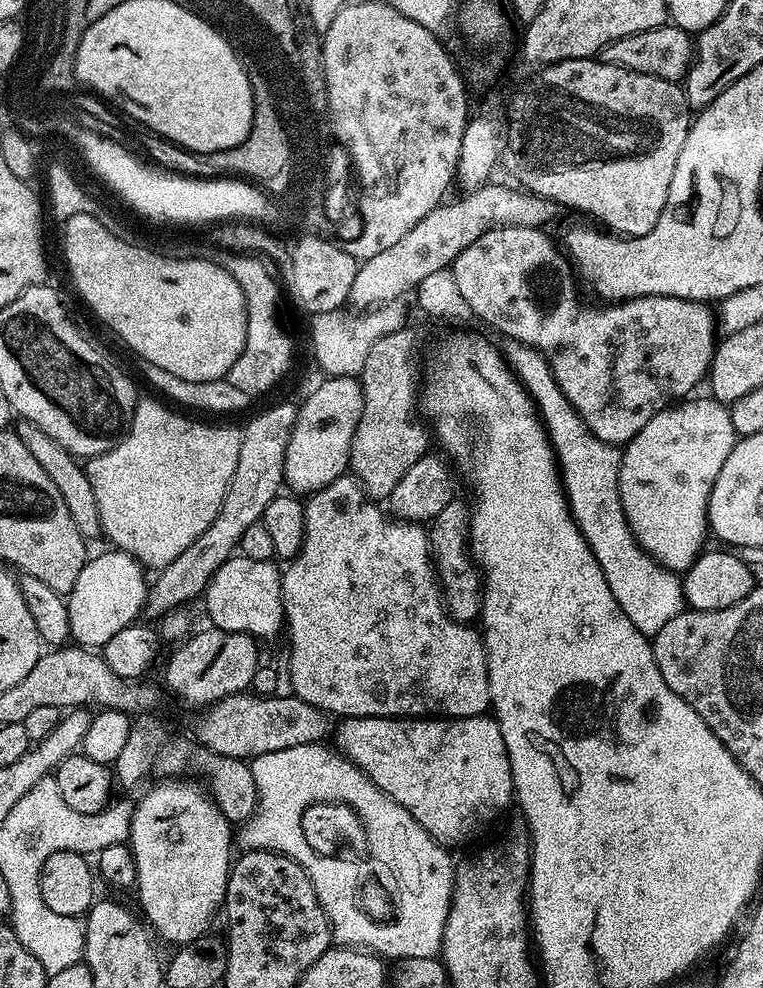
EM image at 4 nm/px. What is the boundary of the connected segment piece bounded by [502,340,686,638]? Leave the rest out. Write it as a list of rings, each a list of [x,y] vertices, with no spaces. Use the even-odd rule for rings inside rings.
[[[508,340],[502,348],[502,355],[508,362],[517,380],[534,401],[537,415],[544,423],[557,463],[561,470],[565,495],[568,497],[568,511],[578,527],[582,538],[590,546],[602,574],[606,574],[606,586],[614,594],[614,602],[622,606],[622,614],[638,626],[646,637],[655,636],[670,618],[685,611],[684,586],[681,577],[657,564],[640,548],[640,543],[632,537],[626,514],[622,510],[622,498],[618,486],[621,466],[621,451],[615,446],[602,442],[582,422],[573,404],[562,394],[553,376],[548,360],[539,348],[521,344],[519,340]]]

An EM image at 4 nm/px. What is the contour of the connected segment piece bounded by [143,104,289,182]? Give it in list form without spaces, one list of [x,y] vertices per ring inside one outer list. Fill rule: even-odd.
[[[256,104],[250,134],[241,144],[230,150],[192,152],[188,148],[180,147],[173,140],[158,135],[157,132],[145,131],[143,135],[149,161],[185,176],[197,178],[247,178],[256,182],[260,176],[272,176],[273,172],[284,165],[285,157],[289,154],[288,144],[284,144],[284,132],[280,132],[280,124],[276,124],[276,112],[272,112],[272,104],[268,104],[268,108]]]

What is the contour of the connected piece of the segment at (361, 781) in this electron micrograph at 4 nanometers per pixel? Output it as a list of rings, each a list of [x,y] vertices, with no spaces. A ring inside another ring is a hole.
[[[323,743],[307,744],[306,746],[294,746],[290,750],[274,750],[274,754],[262,754],[251,761],[250,767],[254,774],[254,786],[258,788],[258,802],[256,812],[250,819],[244,821],[238,828],[238,840],[244,843],[245,849],[264,848],[267,852],[281,852],[306,870],[310,882],[314,886],[314,894],[318,894],[318,902],[326,914],[326,918],[332,927],[332,938],[337,945],[351,946],[371,950],[381,957],[403,958],[408,956],[433,956],[440,951],[442,934],[446,926],[446,914],[450,914],[450,902],[452,901],[452,883],[456,877],[454,860],[448,857],[449,849],[438,843],[418,822],[414,822],[412,815],[398,802],[391,800],[385,792],[378,790],[374,782],[370,782],[368,775],[356,764],[352,763],[347,756]],[[324,798],[344,798],[348,802],[354,802],[360,810],[366,810],[366,816],[374,820],[374,844],[380,846],[380,854],[386,862],[392,864],[394,874],[398,874],[400,884],[400,902],[402,902],[402,918],[400,924],[394,928],[372,928],[368,920],[352,906],[352,882],[350,878],[340,878],[336,872],[336,866],[330,858],[326,858],[330,852],[318,850],[324,846],[312,844],[308,838],[308,828],[302,834],[302,814],[308,808],[306,804],[310,800],[324,800]]]

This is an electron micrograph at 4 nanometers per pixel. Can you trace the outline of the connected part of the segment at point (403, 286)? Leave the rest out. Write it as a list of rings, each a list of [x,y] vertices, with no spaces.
[[[489,182],[473,192],[464,192],[458,200],[441,202],[398,243],[382,250],[382,254],[374,254],[374,258],[363,261],[349,292],[351,306],[356,307],[356,310],[371,310],[381,304],[399,301],[403,292],[411,293],[418,282],[422,282],[422,278],[427,278],[429,274],[434,274],[434,270],[451,268],[458,254],[462,254],[470,242],[482,238],[482,234],[506,226],[543,229],[548,226],[544,224],[550,223],[552,215],[558,212],[557,205],[551,200],[516,186],[507,188],[504,184],[496,183]]]

